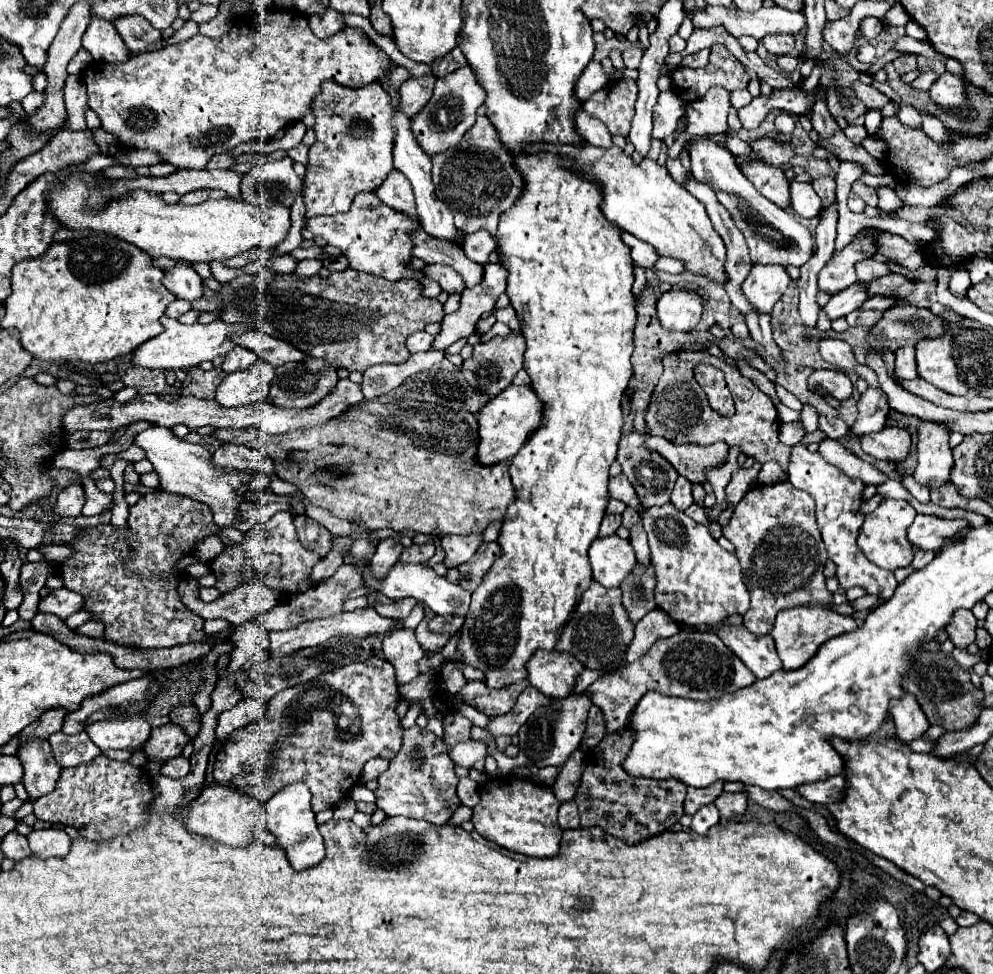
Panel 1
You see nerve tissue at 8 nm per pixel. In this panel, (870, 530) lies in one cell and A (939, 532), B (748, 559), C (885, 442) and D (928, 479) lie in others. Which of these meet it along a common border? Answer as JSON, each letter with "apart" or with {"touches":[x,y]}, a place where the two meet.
{"A":{"touches":[907,530]},"B":"apart","C":"apart","D":"apart"}

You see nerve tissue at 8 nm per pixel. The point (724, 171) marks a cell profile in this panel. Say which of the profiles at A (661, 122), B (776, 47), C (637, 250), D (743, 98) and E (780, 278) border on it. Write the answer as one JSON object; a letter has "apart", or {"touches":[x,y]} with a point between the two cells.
{"A":"apart","B":"apart","C":"apart","D":"apart","E":{"touches":[770,263]}}

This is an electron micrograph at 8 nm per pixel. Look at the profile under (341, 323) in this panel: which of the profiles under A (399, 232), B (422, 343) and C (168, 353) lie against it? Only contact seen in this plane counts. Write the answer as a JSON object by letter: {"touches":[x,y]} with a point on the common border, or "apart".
{"A":{"touches":[395,280]},"B":{"touches":[409,335]},"C":{"touches":[234,323]}}

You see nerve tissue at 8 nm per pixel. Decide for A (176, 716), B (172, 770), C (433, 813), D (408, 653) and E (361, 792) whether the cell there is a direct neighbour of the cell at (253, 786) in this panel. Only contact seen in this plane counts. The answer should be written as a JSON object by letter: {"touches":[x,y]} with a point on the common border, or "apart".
{"A":"apart","B":"apart","C":{"touches":[400,745]},"D":{"touches":[392,668]},"E":{"touches":[352,787]}}

